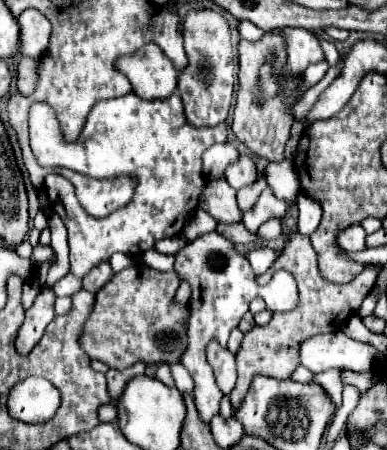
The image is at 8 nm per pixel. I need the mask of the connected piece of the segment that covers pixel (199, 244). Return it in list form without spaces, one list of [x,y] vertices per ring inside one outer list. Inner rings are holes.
[[[209,232],[193,242],[187,242],[187,246],[175,254],[175,272],[181,276],[181,280],[185,278],[191,284],[191,300],[189,300],[191,318],[187,322],[189,344],[181,358],[181,364],[191,372],[195,380],[195,392],[193,392],[195,408],[203,418],[203,422],[209,424],[211,418],[219,414],[223,392],[219,390],[213,376],[213,368],[207,362],[207,354],[205,354],[207,344],[211,340],[217,340],[221,346],[227,346],[229,332],[239,324],[253,298],[261,296],[267,302],[267,308],[271,312],[291,312],[299,304],[299,290],[293,274],[285,270],[275,272],[269,284],[259,286],[255,282],[255,274],[251,270],[249,260],[237,254],[233,250],[233,244],[223,236],[219,236],[217,232]],[[209,254],[217,254],[217,258],[209,260]]]

